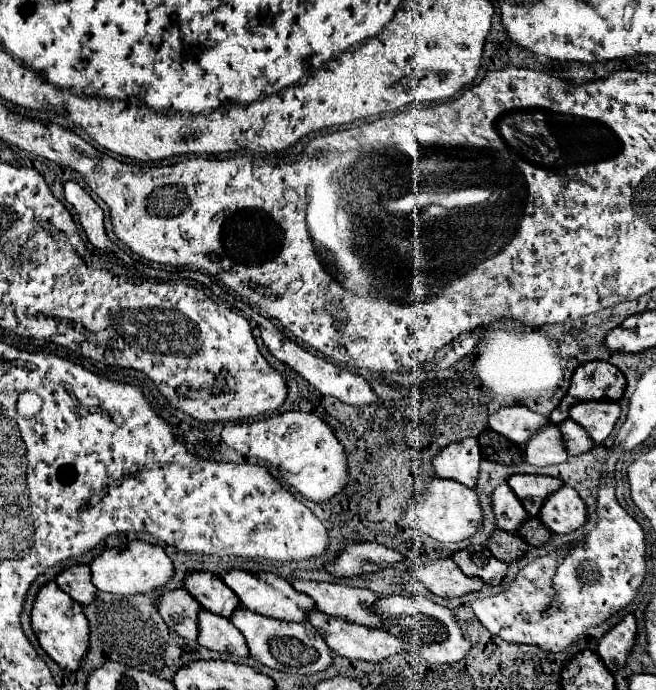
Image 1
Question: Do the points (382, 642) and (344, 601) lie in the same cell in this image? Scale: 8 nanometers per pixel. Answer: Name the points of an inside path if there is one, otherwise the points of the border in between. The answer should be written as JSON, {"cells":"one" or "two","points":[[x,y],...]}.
{"cells":"two","points":[[316,608],[319,608],[323,613],[327,613],[327,615],[347,619],[348,622],[384,628]]}

